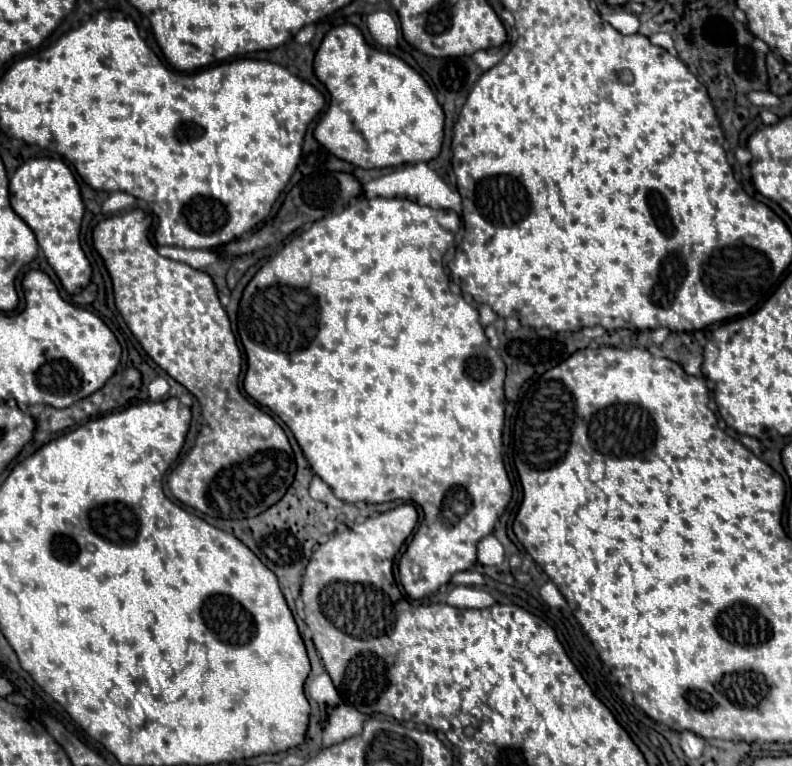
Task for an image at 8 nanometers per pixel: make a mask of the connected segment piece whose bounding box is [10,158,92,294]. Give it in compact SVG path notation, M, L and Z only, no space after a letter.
M56 158L26 160L10 180L10 204L12 210L36 234L38 246L42 248L48 264L56 272L62 288L70 294L78 294L82 288L86 288L92 276L92 268L80 248L78 234L80 234L84 204L72 170L62 160Z

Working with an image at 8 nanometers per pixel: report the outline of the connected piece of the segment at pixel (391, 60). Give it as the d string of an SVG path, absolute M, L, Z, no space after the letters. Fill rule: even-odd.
M336 26L324 36L314 56L314 74L330 92L330 104L314 128L314 138L336 158L358 168L392 168L428 162L440 154L444 112L436 102L434 92L426 80L404 60L366 44L356 26Z

